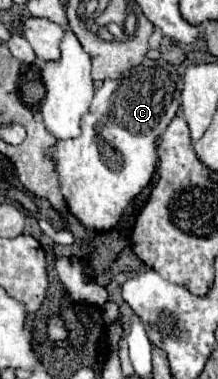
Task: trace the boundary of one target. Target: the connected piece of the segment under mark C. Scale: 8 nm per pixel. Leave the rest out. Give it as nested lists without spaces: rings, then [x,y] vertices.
[[[144,59],[134,69],[128,69],[118,79],[106,79],[94,93],[88,113],[82,117],[82,133],[70,141],[56,141],[46,149],[46,157],[56,161],[60,191],[70,213],[86,227],[98,233],[106,233],[116,227],[126,205],[148,187],[152,175],[156,173],[156,141],[176,117],[180,107],[180,75],[168,61]]]

